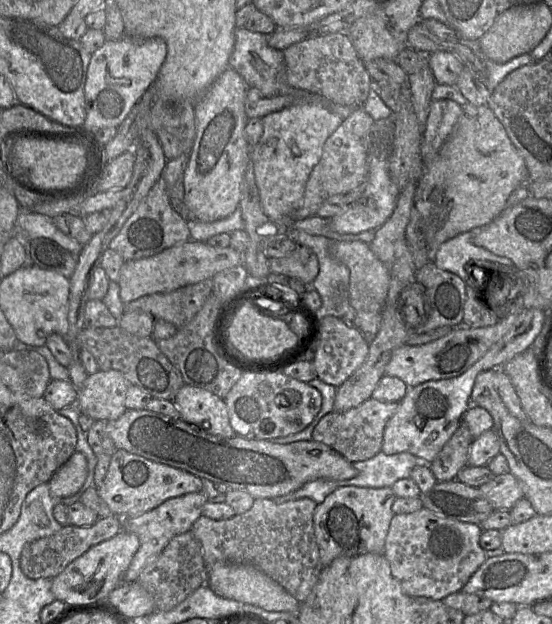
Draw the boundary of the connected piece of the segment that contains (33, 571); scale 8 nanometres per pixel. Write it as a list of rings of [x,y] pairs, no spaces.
[[[122,517],[99,518],[90,527],[63,526],[56,533],[26,544],[21,554],[21,569],[30,579],[54,578],[72,561],[83,555],[91,547],[106,541],[122,530]]]

